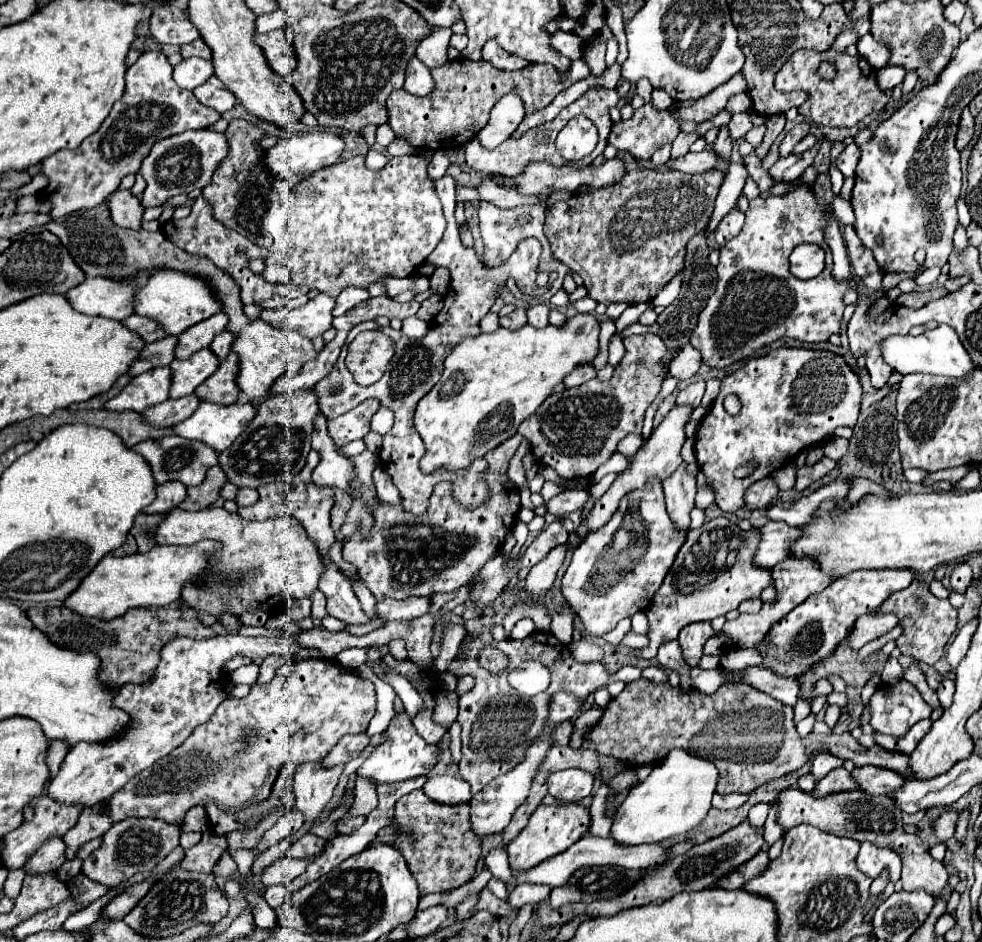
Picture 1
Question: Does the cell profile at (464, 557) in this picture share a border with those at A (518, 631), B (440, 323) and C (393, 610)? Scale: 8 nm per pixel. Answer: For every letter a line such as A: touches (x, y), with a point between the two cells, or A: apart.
A: apart
B: touches (453, 496)
C: touches (403, 599)

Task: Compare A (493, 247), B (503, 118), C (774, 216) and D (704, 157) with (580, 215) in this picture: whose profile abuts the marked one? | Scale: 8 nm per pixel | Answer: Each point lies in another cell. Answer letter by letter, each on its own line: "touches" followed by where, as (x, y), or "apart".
A: touches (546, 239)
B: apart
C: apart
D: touches (687, 173)

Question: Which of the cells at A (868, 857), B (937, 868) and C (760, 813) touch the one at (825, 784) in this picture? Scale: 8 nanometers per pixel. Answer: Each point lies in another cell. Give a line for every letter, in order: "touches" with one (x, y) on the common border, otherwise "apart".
A: apart
B: touches (832, 793)
C: apart

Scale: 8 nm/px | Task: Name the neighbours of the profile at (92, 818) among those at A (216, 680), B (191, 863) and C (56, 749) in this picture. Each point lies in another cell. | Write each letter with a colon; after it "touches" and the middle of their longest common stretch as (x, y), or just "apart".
A: touches (92, 805)
B: apart
C: apart

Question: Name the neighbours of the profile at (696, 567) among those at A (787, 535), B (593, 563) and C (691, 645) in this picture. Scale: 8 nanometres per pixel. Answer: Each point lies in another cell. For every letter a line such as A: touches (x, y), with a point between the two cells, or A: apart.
A: touches (753, 554)
B: touches (668, 571)
C: touches (691, 624)

